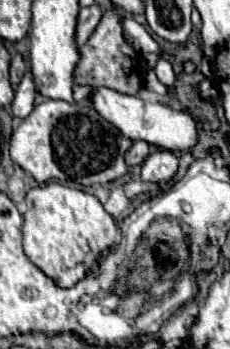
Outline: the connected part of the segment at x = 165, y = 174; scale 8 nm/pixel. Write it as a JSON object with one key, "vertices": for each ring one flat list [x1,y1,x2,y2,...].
{"vertices":[[159,150,145,158,145,162,141,166,141,178,145,182,163,184,163,182,173,180,173,176,177,174,177,168,179,168,177,156,169,150]]}

